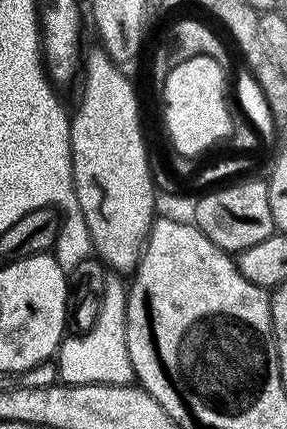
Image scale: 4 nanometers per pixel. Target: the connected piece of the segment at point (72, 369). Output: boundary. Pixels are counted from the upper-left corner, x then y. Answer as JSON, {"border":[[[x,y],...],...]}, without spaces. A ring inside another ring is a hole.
{"border":[[[106,271],[106,285],[103,294],[103,307],[99,317],[91,329],[82,331],[62,339],[55,356],[57,370],[52,361],[42,362],[41,365],[25,370],[19,376],[22,386],[39,388],[52,386],[58,379],[69,386],[78,386],[85,383],[107,383],[109,386],[130,385],[135,378],[130,353],[127,351],[126,334],[126,300],[128,287],[124,277],[116,271]],[[73,336],[73,337],[72,337]]]}

